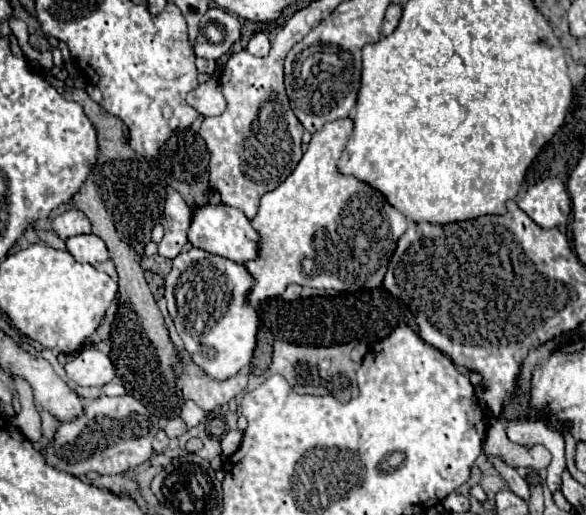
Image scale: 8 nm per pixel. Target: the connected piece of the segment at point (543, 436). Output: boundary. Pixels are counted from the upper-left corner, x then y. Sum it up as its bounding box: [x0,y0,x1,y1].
[506,421,564,493]

